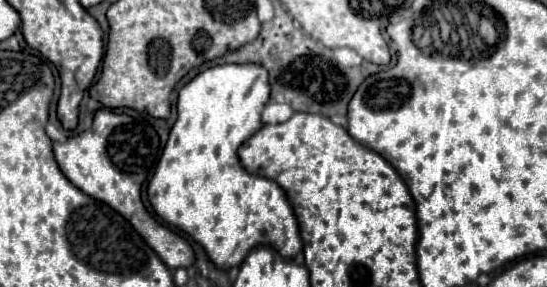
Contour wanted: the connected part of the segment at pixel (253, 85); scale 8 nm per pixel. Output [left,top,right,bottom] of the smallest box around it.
[147,64,303,268]

